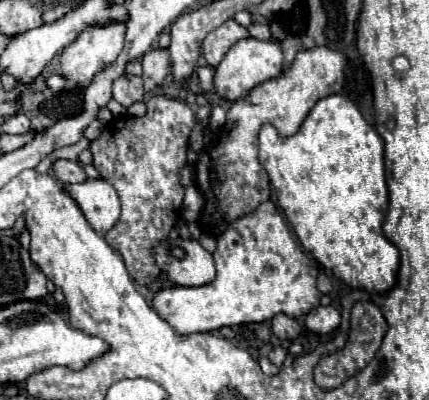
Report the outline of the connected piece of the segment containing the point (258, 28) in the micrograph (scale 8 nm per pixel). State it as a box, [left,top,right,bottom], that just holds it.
[249,24,279,44]

